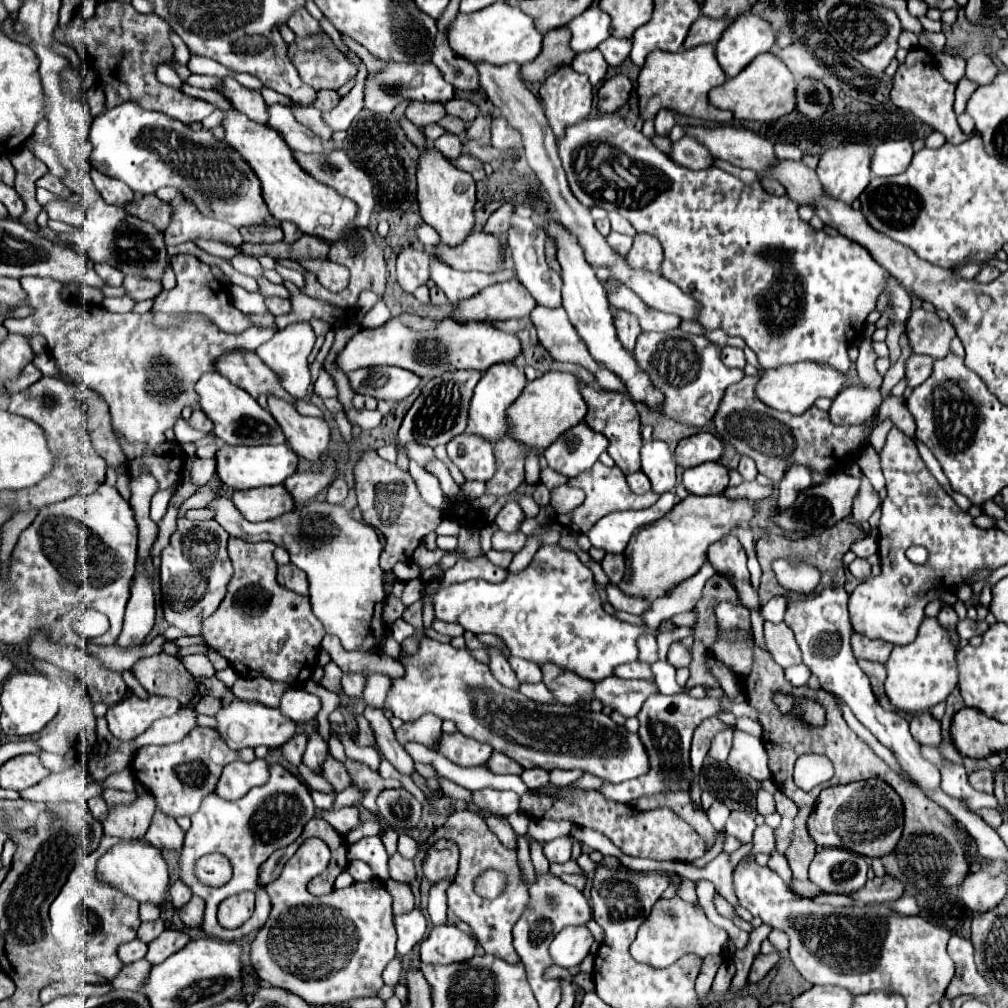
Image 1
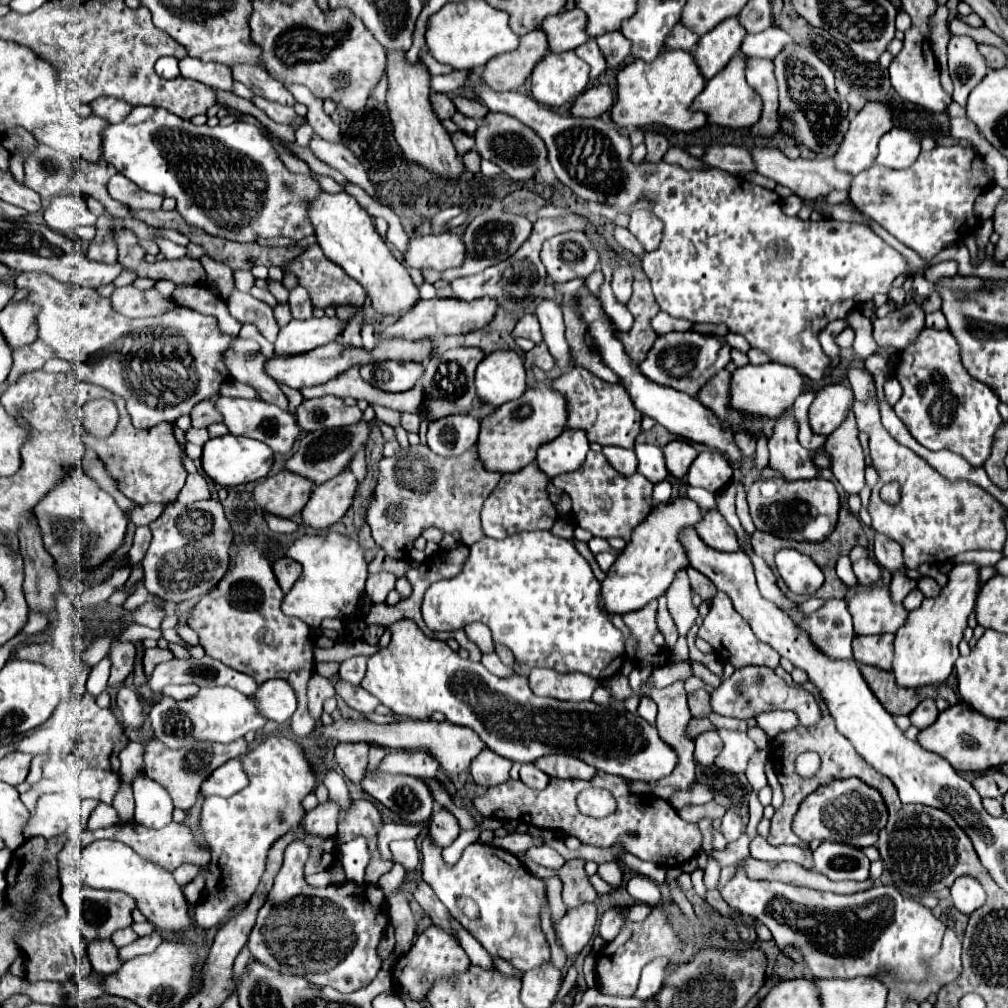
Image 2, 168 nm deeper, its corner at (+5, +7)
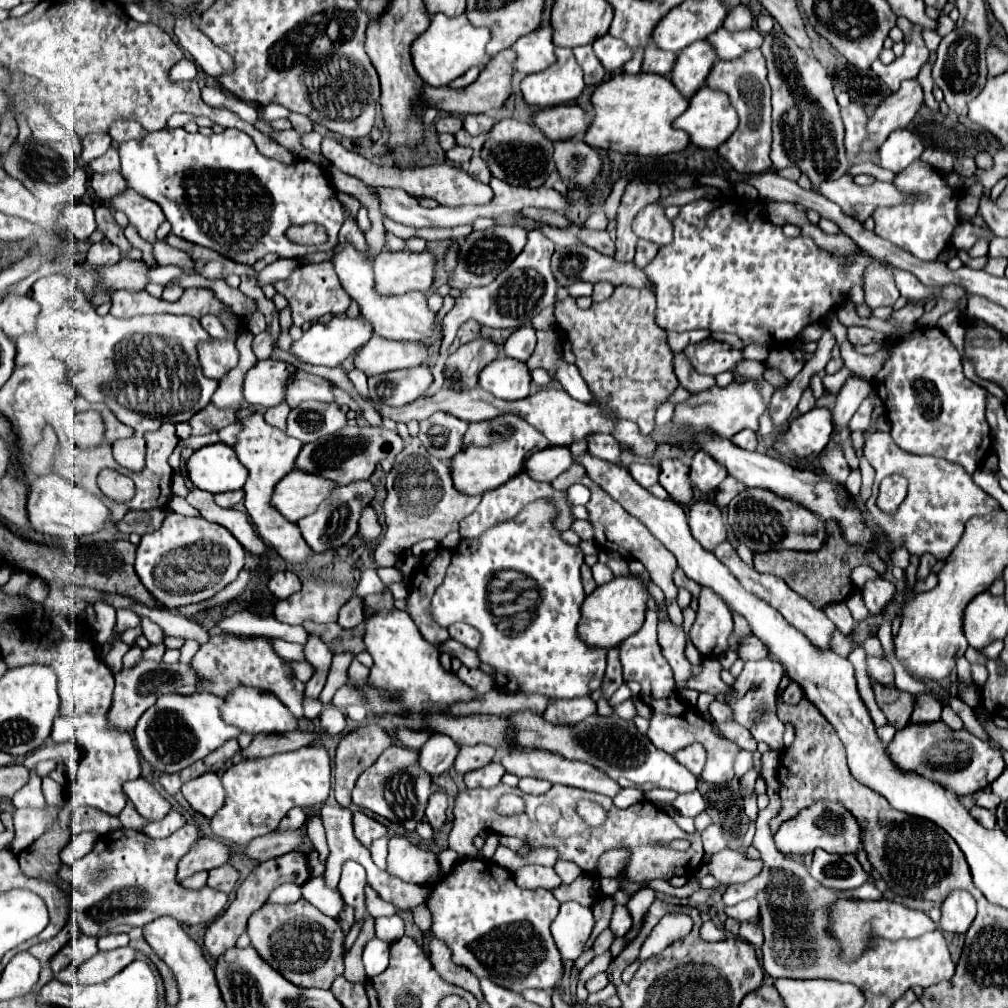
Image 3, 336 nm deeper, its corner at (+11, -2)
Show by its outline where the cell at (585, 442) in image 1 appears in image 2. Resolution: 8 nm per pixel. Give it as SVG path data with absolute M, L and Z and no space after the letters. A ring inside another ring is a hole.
M564 429L554 441L548 441L538 449L536 463L540 471L544 471L550 479L576 471L582 467L582 461L586 459L586 453L590 451L590 443L586 433L580 429Z

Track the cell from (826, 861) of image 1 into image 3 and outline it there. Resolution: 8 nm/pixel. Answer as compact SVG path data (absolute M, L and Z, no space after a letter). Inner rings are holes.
M822 848L814 852L810 874L820 884L836 890L852 890L868 882L868 876L854 854L830 854Z

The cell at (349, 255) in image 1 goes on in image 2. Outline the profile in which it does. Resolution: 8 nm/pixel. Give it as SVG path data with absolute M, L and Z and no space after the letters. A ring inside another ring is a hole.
M310 245L302 255L298 255L292 263L288 263L286 269L290 269L292 273L298 275L298 281L300 281L302 287L308 289L308 293L310 293L310 297L314 301L314 307L324 309L330 303L362 305L366 301L366 291L362 289L362 285L358 285L358 281L346 277L346 273L342 273L342 267L338 267L330 259L326 259L320 245Z

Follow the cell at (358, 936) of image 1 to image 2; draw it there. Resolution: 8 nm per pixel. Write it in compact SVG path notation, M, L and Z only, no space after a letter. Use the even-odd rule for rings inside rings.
M292 841L286 847L284 863L274 879L274 885L268 893L266 903L258 911L256 925L250 933L250 941L248 941L250 955L252 955L252 959L260 961L268 969L274 969L274 971L286 973L286 975L306 977L312 985L318 985L318 987L330 985L340 993L358 991L358 989L370 985L370 981L376 977L376 973L382 967L378 945L390 923L384 895L378 885L370 885L370 883L354 885L354 887L352 885L322 887L322 889L310 887L304 881L304 873L302 873L304 863L308 859L308 851L310 849L304 841Z

